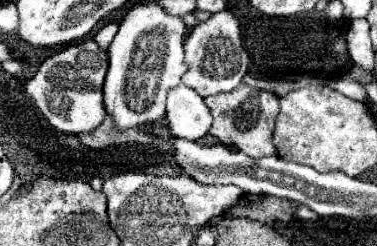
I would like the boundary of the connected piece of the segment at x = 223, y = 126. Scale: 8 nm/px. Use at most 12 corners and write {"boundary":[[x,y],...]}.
{"boundary":[[238,84],[206,96],[210,134],[252,158],[276,154],[276,94]]}

